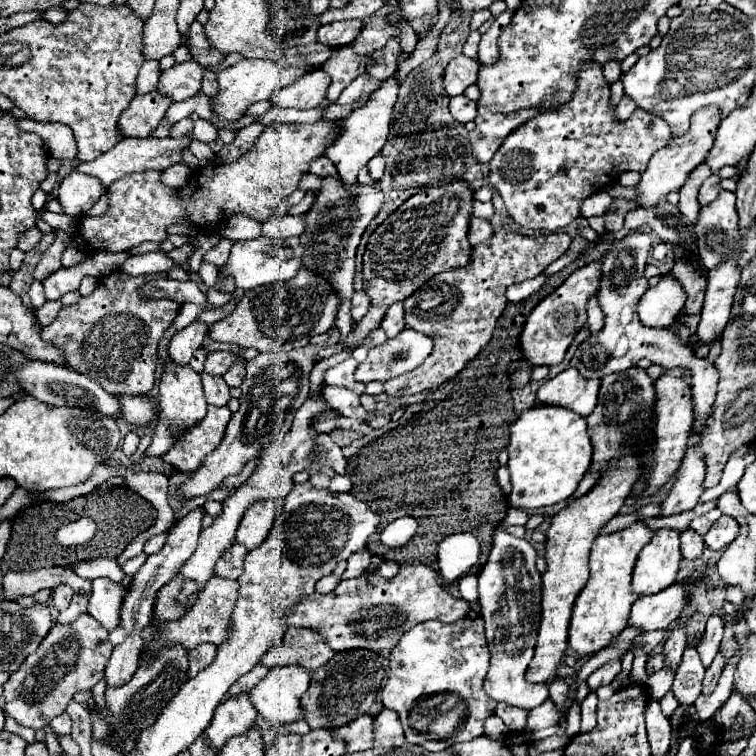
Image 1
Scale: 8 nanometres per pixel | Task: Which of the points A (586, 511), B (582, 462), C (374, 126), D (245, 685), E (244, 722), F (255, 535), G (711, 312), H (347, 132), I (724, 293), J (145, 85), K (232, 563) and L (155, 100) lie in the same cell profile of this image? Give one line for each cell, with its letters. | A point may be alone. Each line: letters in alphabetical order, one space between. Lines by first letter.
A
B
C H
D
E
F
G I
J
K
L

